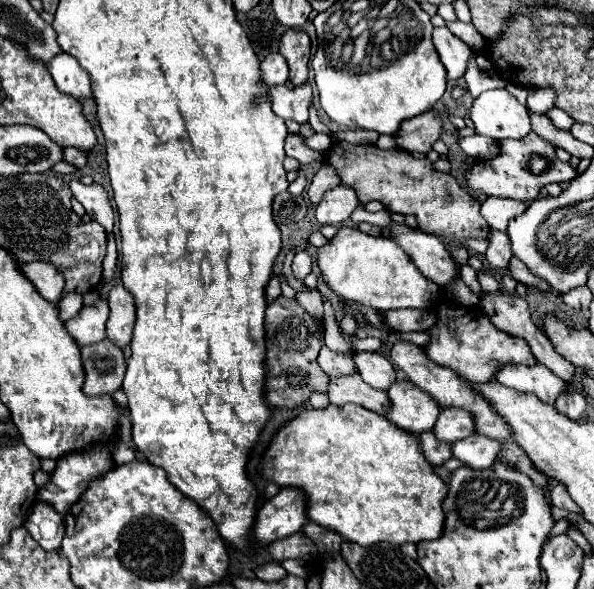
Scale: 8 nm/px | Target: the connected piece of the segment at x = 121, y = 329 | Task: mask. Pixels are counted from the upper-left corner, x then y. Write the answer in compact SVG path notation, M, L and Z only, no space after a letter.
M116 282L114 288L110 290L108 304L110 304L110 318L106 322L106 338L124 350L132 338L136 306L128 290L124 290L122 282Z

